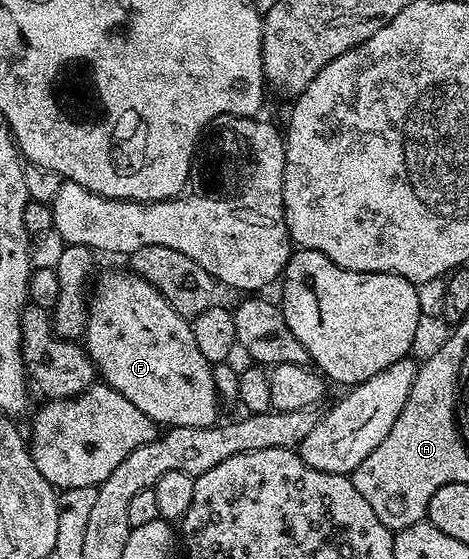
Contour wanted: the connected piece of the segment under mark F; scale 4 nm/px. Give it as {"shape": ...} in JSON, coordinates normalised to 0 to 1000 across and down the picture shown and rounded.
{"shape":[[[256,483],[203,499],[175,617],[220,689],[260,701],[335,764],[463,760],[473,714],[461,701],[454,649],[422,630],[403,571],[390,569],[311,501]]]}

